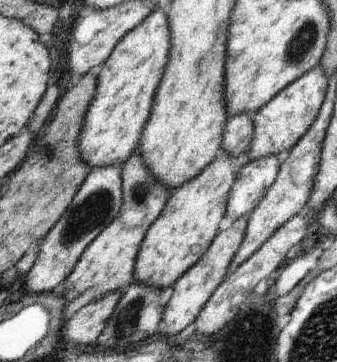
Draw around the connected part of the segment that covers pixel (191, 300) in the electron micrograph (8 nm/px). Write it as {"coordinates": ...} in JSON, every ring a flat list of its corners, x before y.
{"coordinates":[[250,214,239,217,225,231,219,231,214,237,206,253,197,261,186,273,179,277,172,285,172,295,166,305,163,307,162,319,164,320,164,329,159,331,163,338,180,333,182,329,188,327,200,313,204,304,212,297,214,290,226,279,226,272,230,267,230,262,235,253,240,249,242,240,247,228,247,221]]}

